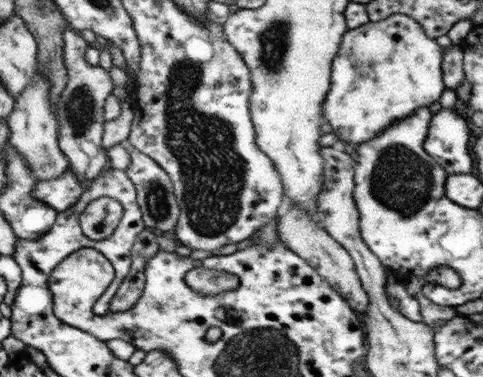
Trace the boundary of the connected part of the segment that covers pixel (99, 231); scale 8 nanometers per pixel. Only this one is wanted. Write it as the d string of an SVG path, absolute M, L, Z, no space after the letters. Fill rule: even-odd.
M104 196L93 200L79 216L82 232L92 240L109 238L120 223L123 208L118 200Z

